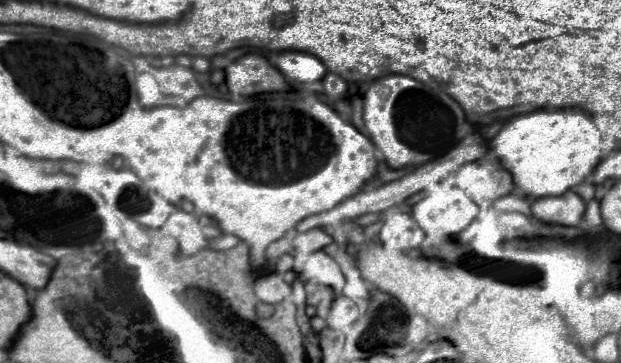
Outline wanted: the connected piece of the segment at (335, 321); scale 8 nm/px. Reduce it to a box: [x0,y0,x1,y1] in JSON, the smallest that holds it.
[326,297,358,329]

